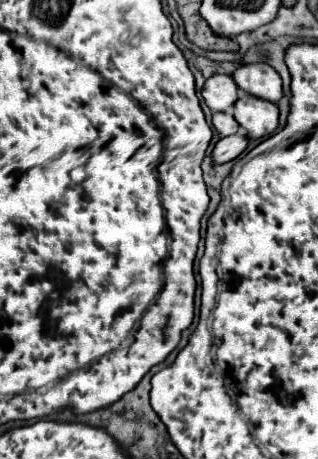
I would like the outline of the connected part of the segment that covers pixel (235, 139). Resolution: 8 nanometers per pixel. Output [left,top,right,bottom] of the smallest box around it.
[211,132,249,164]

